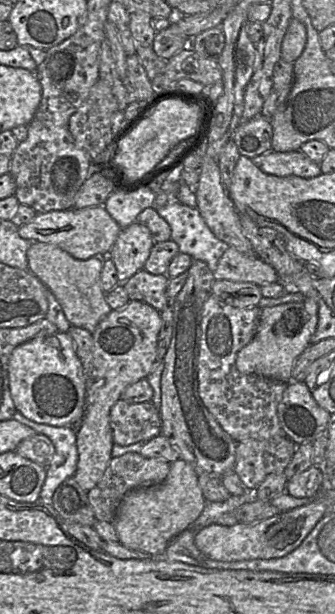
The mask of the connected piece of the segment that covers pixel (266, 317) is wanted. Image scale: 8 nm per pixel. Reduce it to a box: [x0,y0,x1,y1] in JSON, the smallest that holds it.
[236,297,318,384]

